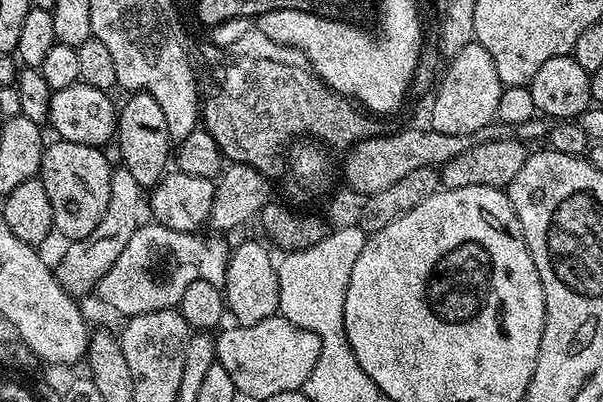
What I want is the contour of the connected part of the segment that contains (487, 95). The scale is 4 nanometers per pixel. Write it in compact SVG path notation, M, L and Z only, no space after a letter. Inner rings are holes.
M479 43L468 44L455 54L453 60L444 65L439 79L435 85L435 91L432 93L433 105L429 108L429 120L431 128L442 134L475 134L475 130L483 130L483 126L494 123L497 120L497 111L499 110L499 94L502 90L502 82L499 74L495 71L495 62L491 62L491 54L483 50Z

